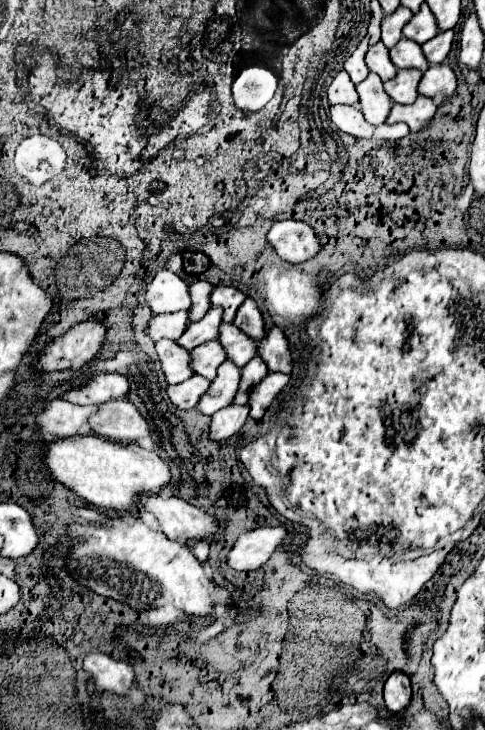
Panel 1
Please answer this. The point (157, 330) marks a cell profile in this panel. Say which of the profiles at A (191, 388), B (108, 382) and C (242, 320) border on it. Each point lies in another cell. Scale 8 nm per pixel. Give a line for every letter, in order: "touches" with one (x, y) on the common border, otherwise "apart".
A: apart
B: apart
C: apart

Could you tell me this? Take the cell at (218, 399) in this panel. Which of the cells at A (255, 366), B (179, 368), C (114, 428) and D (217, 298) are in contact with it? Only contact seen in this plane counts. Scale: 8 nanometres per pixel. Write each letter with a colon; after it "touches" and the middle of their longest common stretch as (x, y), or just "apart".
A: touches (238, 386)
B: apart
C: apart
D: apart

